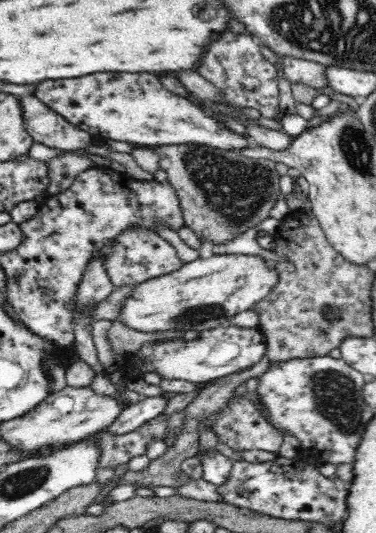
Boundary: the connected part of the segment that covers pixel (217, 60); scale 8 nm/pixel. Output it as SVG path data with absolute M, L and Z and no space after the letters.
M222 33L216 41L208 45L204 57L198 59L194 71L216 86L222 94L222 103L238 107L252 107L268 119L275 118L283 112L280 109L280 89L276 76L276 65L264 58L261 43L250 35L242 33Z

